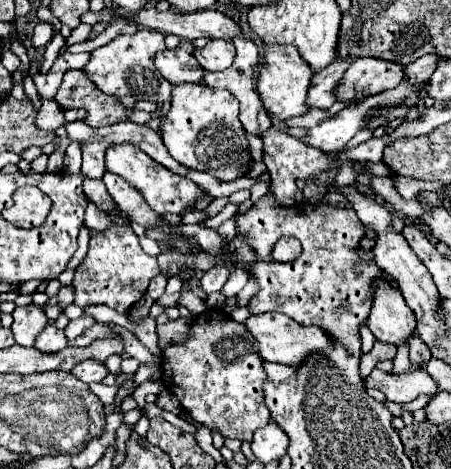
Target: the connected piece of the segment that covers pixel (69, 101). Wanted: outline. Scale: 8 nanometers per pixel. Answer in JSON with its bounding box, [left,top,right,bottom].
[56,69,130,127]

